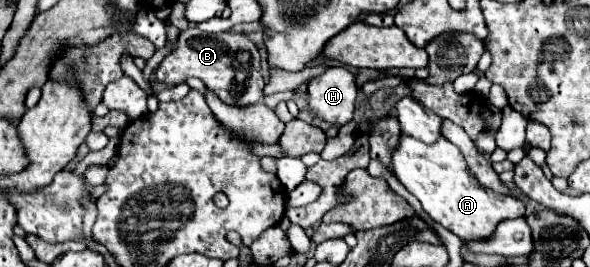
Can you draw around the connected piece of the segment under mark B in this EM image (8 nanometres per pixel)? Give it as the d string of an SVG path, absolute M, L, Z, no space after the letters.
M187 27L177 39L177 49L159 63L155 77L169 87L185 83L189 77L197 77L223 103L235 107L247 107L263 101L265 79L261 75L261 55L247 35L203 33L197 27Z

